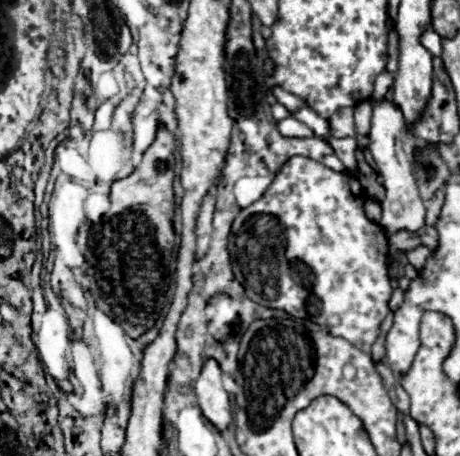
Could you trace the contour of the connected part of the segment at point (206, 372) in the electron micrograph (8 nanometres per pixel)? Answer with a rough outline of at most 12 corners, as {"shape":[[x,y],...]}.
{"shape":[[208,359],[196,385],[204,417],[224,431],[230,397],[222,371]]}

